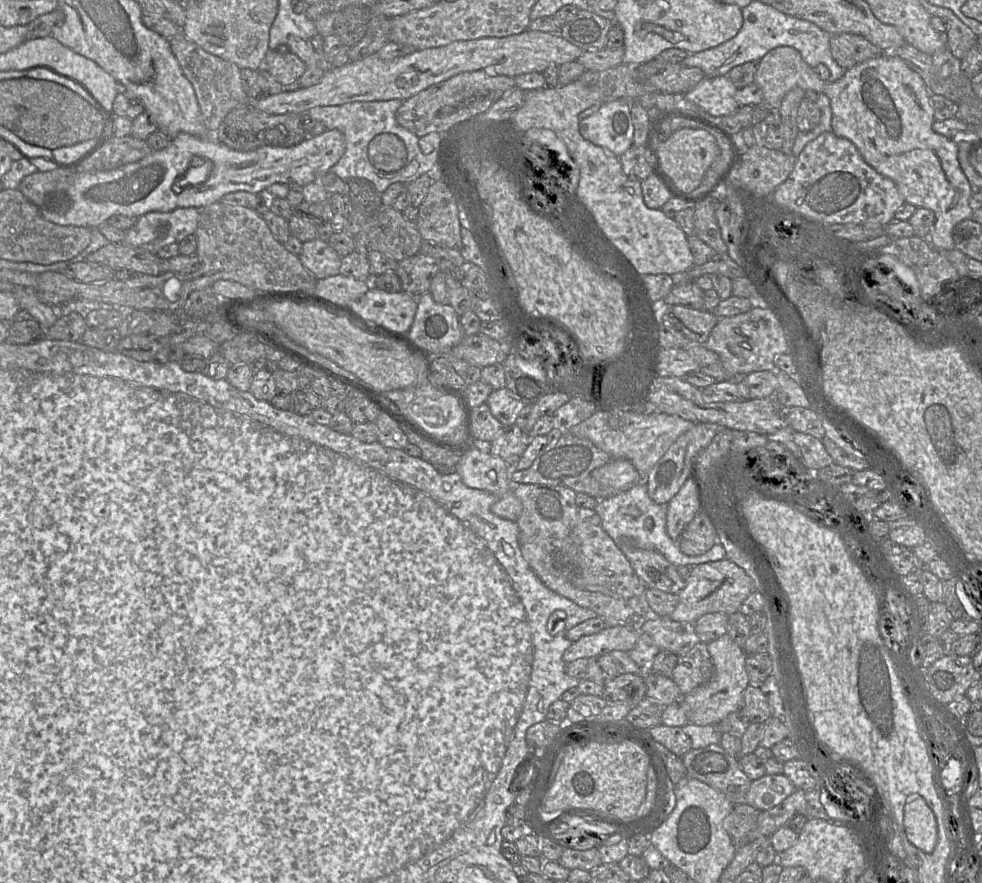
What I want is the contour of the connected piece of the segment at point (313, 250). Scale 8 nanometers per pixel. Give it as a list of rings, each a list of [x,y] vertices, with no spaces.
[[[315,238],[302,243],[299,259],[317,280],[339,274],[341,257],[327,241]]]

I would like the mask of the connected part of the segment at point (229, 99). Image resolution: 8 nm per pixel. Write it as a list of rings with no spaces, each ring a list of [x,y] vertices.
[[[182,32],[168,40],[183,74],[193,86],[205,126],[213,134],[230,111],[249,102],[242,86],[241,69],[231,62],[206,52]]]

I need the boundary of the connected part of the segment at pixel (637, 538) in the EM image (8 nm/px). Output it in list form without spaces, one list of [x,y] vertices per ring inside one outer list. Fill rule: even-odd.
[[[645,479],[624,492],[600,499],[594,510],[601,519],[602,528],[615,543],[631,542],[639,548],[658,551],[676,567],[726,559],[725,549],[720,543],[715,543],[702,555],[688,556],[682,553],[678,541],[672,540],[666,531],[667,504],[657,504],[649,497]]]

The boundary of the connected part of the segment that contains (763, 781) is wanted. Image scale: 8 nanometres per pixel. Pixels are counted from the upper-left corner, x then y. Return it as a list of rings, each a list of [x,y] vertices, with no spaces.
[[[768,775],[751,782],[746,794],[746,804],[758,811],[769,810],[782,803],[796,787],[784,775]]]

